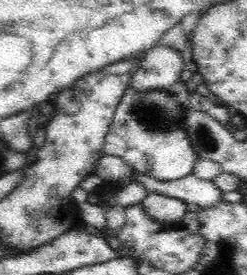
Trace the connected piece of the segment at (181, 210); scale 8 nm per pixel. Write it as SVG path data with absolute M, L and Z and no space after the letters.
M152 192L147 193L141 206L148 217L160 223L178 224L189 211L186 202Z

